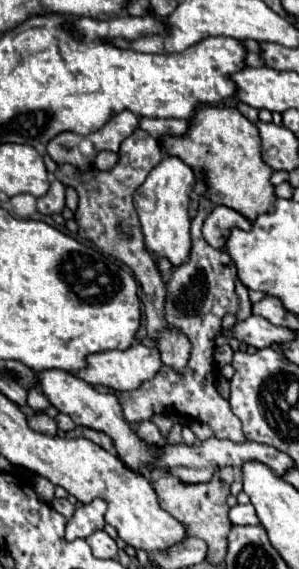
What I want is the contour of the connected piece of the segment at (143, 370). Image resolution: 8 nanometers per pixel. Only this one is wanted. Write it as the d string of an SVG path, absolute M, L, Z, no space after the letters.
M134 342L128 350L108 350L108 352L98 352L98 354L90 354L88 358L88 366L80 372L74 372L78 378L86 380L88 384L96 386L108 386L116 392L132 392L136 390L140 384L144 384L146 380L152 380L156 376L156 372L162 368L162 360L160 360L160 352L156 348L148 348L140 342Z

